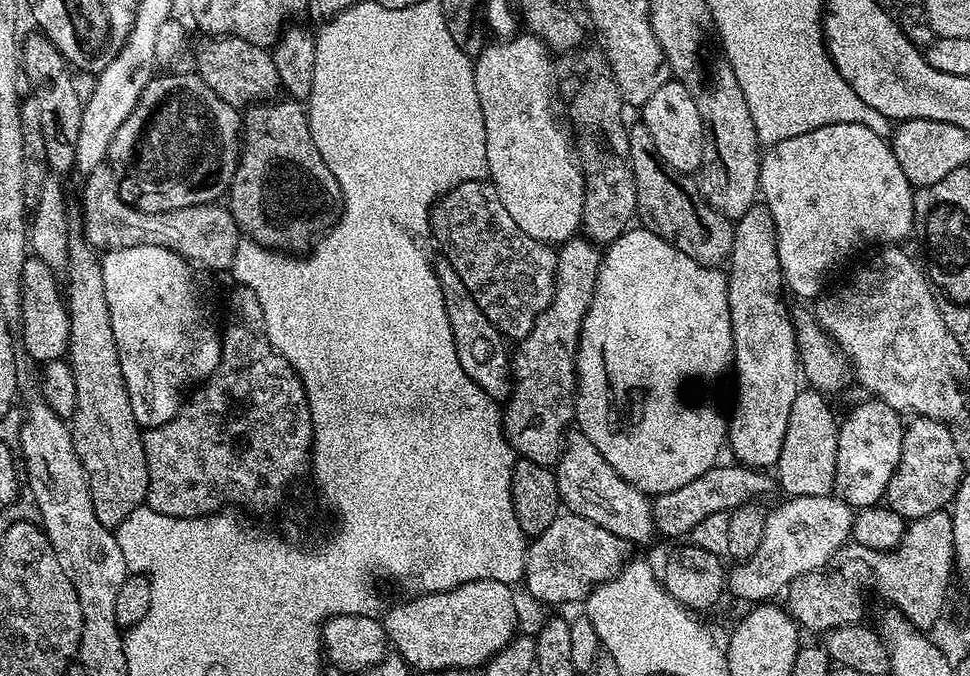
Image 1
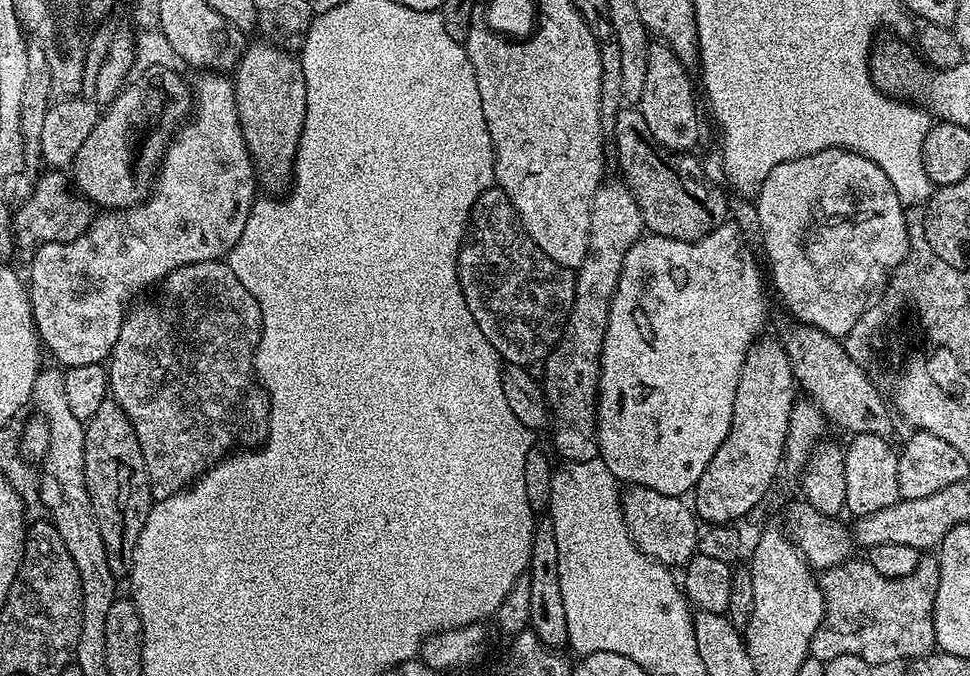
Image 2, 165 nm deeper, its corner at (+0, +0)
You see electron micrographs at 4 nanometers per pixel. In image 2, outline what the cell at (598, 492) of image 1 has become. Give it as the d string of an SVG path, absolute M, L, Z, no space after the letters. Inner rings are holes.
M627 485L621 493L621 508L632 541L641 553L657 562L687 562L699 547L700 524L691 505L678 496L661 494L658 490Z

